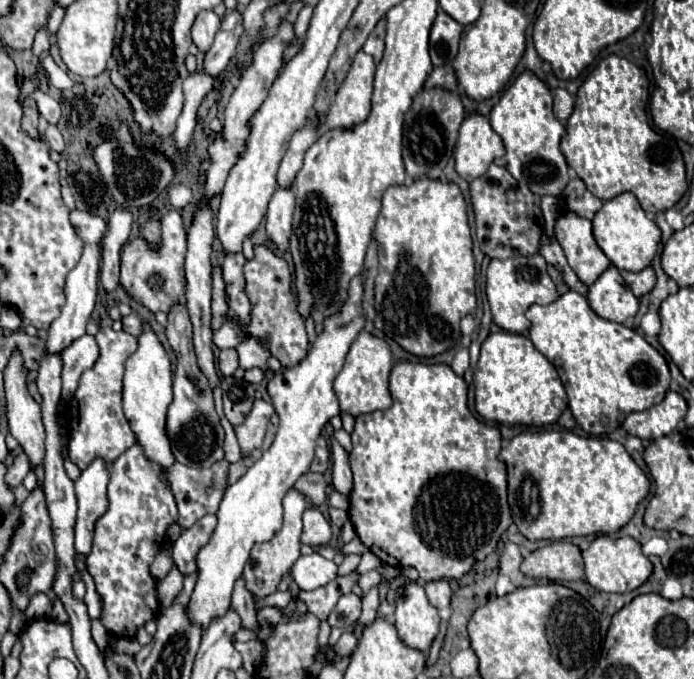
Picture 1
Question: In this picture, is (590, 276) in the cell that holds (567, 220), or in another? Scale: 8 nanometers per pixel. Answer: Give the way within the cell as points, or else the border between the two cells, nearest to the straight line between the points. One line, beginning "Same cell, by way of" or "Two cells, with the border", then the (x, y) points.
Same cell, by way of (583, 242), (597, 267)

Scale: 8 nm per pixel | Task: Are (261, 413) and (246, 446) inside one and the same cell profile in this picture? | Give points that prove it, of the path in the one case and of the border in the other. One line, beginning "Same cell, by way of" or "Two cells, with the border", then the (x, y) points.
Same cell, by way of (251, 427)

